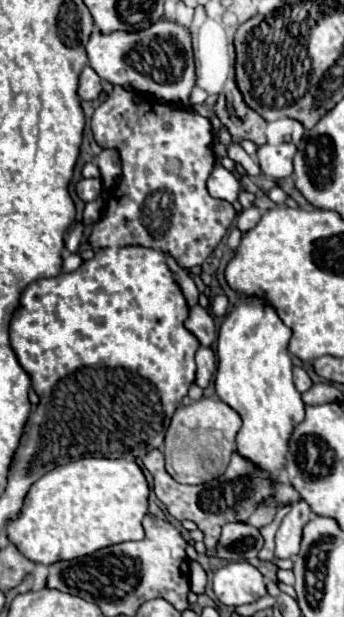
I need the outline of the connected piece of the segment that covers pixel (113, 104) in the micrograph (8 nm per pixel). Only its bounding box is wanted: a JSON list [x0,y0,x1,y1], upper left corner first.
[91,87,237,269]

